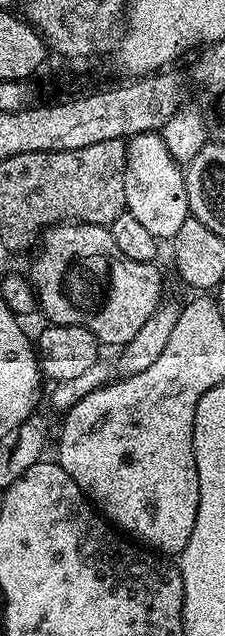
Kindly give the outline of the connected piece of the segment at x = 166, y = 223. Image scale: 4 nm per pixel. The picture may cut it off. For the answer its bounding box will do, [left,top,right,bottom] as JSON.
[123,132,190,241]

